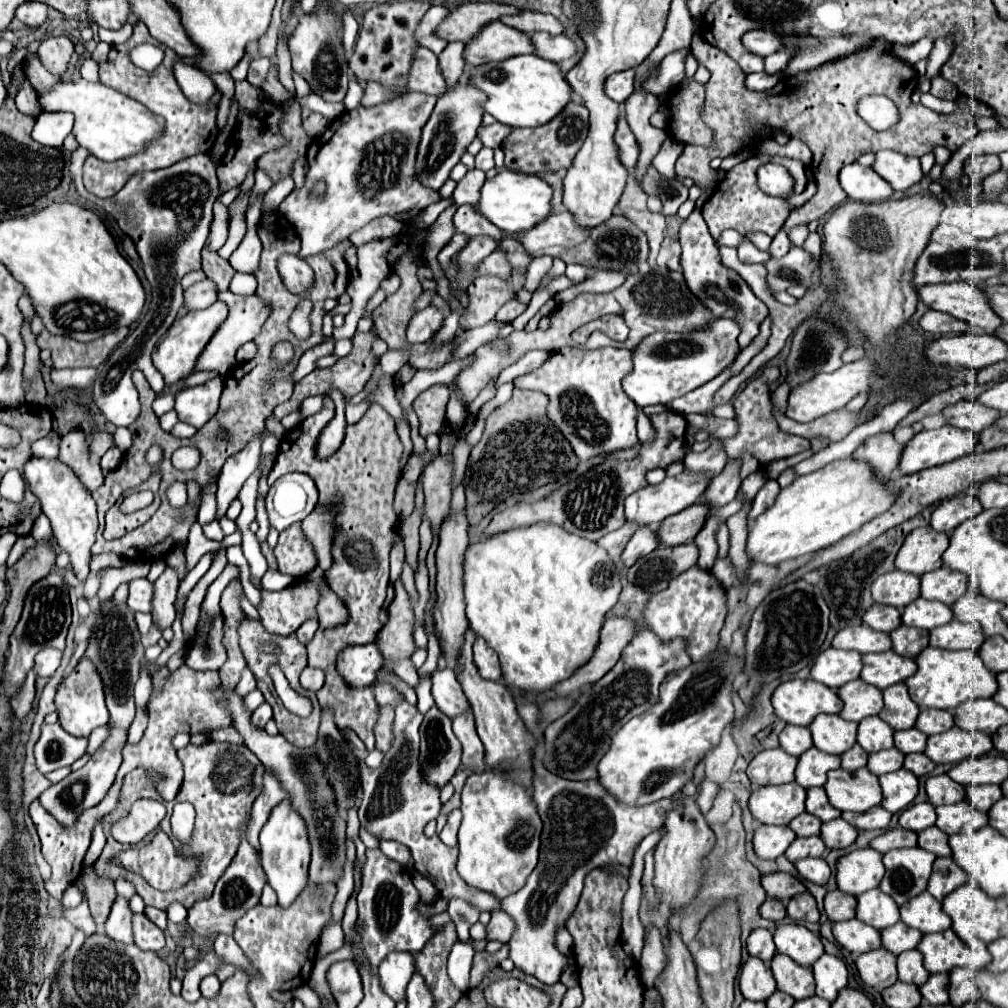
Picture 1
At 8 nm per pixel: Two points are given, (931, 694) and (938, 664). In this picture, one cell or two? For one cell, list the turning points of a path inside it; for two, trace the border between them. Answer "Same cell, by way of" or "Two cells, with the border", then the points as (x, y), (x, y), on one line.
Same cell, by way of (935, 679)

